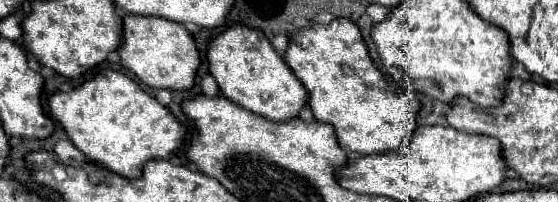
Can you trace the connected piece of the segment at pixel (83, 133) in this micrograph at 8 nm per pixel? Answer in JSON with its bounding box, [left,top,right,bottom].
[49,70,187,178]

